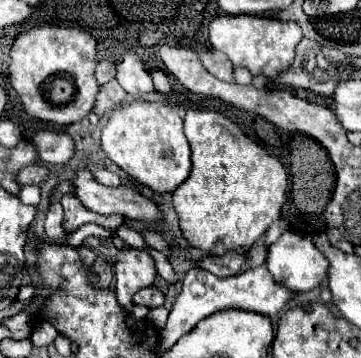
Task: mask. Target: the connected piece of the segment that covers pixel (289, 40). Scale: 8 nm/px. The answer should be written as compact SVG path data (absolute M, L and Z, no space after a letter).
M217 16L209 26L209 42L215 50L227 54L233 66L247 68L253 76L265 74L269 78L279 76L281 68L295 58L295 44L303 38L301 28L295 22L279 22L261 16Z

